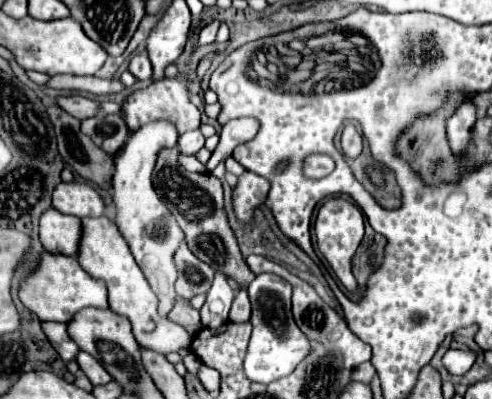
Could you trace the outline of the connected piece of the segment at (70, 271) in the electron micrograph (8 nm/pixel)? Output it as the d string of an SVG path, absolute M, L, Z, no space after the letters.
M45 253L39 269L21 283L19 299L41 321L69 323L73 315L85 307L109 309L107 287L103 281L97 281L89 273L85 273L75 257L53 257L51 253Z

